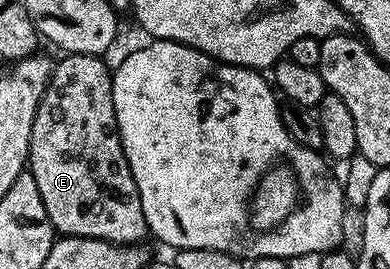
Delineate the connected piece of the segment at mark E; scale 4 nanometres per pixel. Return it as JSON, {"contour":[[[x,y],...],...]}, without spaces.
{"contour":[[[69,53],[61,56],[62,60],[53,64],[50,73],[50,83],[46,86],[46,92],[44,97],[40,101],[40,105],[36,109],[36,117],[32,121],[32,137],[30,138],[30,157],[28,160],[28,174],[32,177],[36,177],[36,189],[40,189],[40,201],[44,201],[44,209],[48,213],[48,221],[54,226],[55,232],[59,236],[71,235],[72,237],[92,237],[93,239],[99,239],[100,241],[108,241],[109,243],[128,243],[131,245],[138,245],[143,242],[142,238],[147,238],[148,228],[146,225],[146,218],[144,217],[144,205],[140,205],[140,193],[136,189],[136,181],[132,177],[132,169],[128,165],[128,157],[124,157],[124,149],[122,148],[122,142],[118,136],[118,126],[116,125],[116,113],[114,112],[114,106],[112,105],[112,81],[114,80],[111,68],[106,68],[106,59],[96,55],[72,55]]]}

